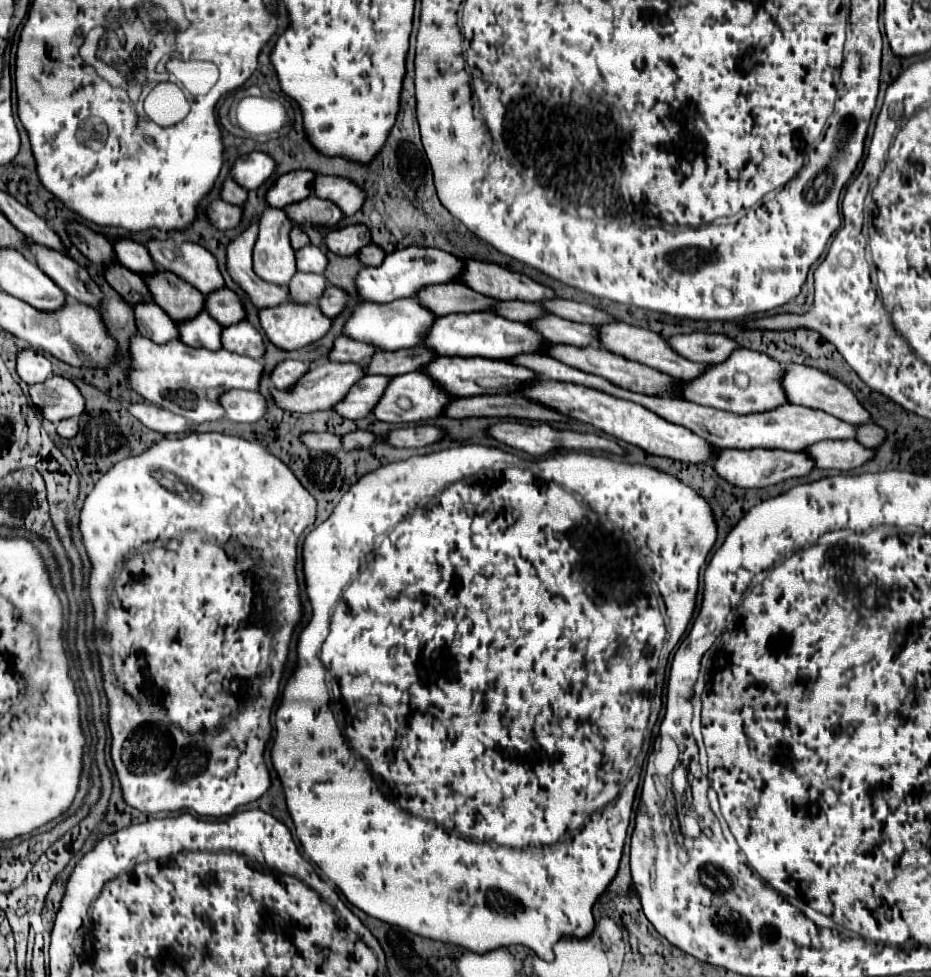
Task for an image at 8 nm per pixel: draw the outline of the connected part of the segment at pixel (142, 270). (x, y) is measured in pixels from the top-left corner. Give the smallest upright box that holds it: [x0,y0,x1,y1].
[113,238,153,274]

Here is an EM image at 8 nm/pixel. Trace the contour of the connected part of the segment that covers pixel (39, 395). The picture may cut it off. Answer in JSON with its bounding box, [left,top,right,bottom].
[29,376,85,422]

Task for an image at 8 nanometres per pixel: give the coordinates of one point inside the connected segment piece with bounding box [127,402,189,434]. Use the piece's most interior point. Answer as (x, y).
(156, 418)

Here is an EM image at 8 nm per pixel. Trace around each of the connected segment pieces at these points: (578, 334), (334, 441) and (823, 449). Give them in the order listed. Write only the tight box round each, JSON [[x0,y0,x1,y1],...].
[[527,314,595,346],[301,432,341,452],[803,440,873,470]]

